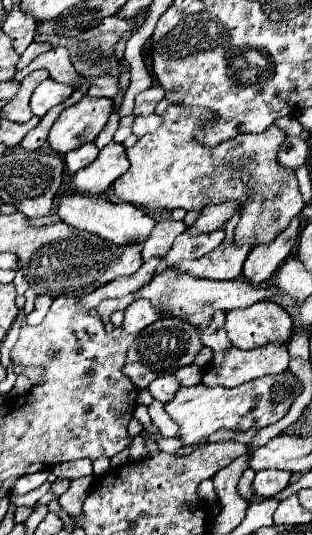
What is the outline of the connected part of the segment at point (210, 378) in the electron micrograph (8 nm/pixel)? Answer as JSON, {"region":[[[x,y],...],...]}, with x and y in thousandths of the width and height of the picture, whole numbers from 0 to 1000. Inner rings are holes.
{"region":[[[686,585],[673,607],[647,619],[647,641],[686,656],[686,667],[679,667],[673,682],[654,690],[654,701],[647,701],[647,716],[667,720],[667,723],[692,723],[692,720],[763,723],[788,712],[808,712],[808,708],[827,708],[827,705],[846,705],[846,701],[904,697],[904,693],[923,690],[923,652],[897,637],[801,652],[801,656],[782,656],[782,652],[737,645],[737,634],[718,619],[718,585]]]}

